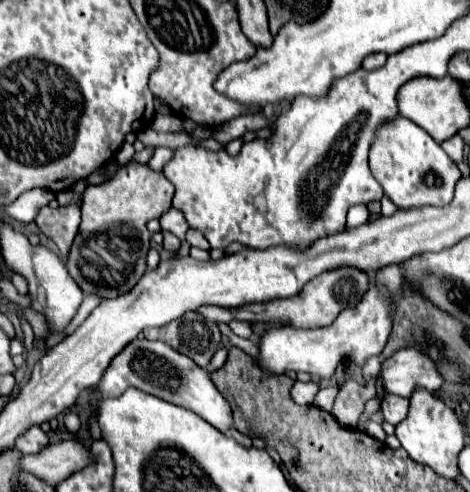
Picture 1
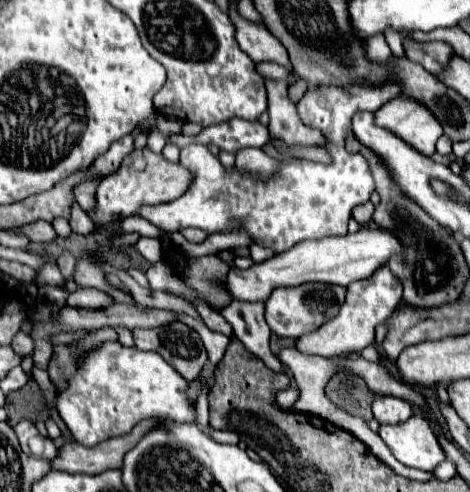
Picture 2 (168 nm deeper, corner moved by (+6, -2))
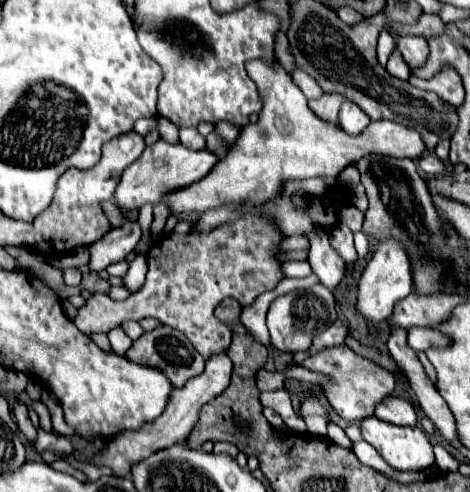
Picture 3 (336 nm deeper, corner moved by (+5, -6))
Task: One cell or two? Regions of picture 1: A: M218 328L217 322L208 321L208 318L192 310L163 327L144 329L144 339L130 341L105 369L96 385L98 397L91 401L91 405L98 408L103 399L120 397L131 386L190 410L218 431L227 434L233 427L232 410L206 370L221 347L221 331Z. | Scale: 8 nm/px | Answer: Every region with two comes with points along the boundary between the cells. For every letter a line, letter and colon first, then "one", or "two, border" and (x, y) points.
A: two, border (144, 338), (165, 342), (205, 369)

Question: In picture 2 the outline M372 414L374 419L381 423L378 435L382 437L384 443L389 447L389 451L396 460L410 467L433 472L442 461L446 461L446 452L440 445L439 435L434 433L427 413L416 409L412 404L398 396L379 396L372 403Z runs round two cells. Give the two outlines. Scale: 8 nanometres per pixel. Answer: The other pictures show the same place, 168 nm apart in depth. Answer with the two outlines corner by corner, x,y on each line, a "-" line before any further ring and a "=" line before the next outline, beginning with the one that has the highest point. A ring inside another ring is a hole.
379,396
372,403
372,414
374,419
381,425
396,425
407,421
413,414
412,404
398,396
=
419,409
414,410
407,421
381,425
377,433
403,465
433,472
442,461
447,460
427,413

